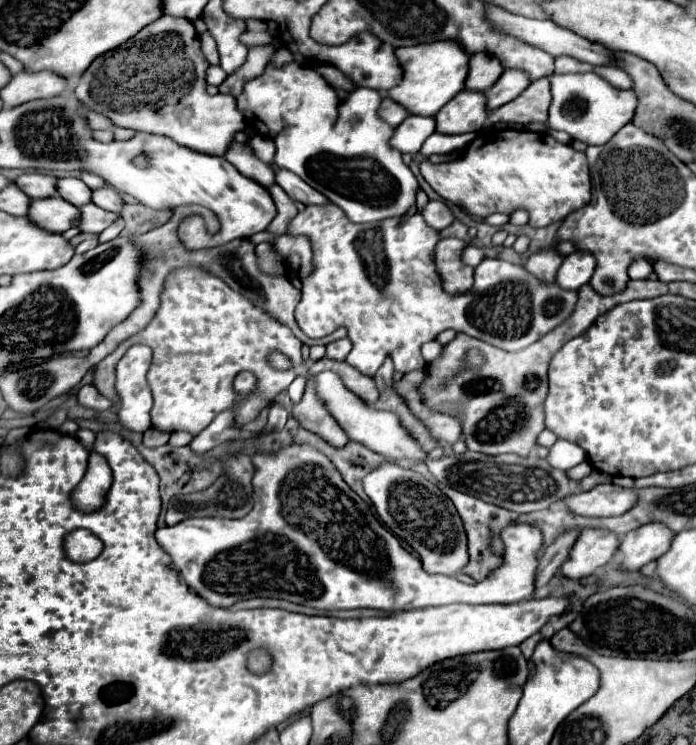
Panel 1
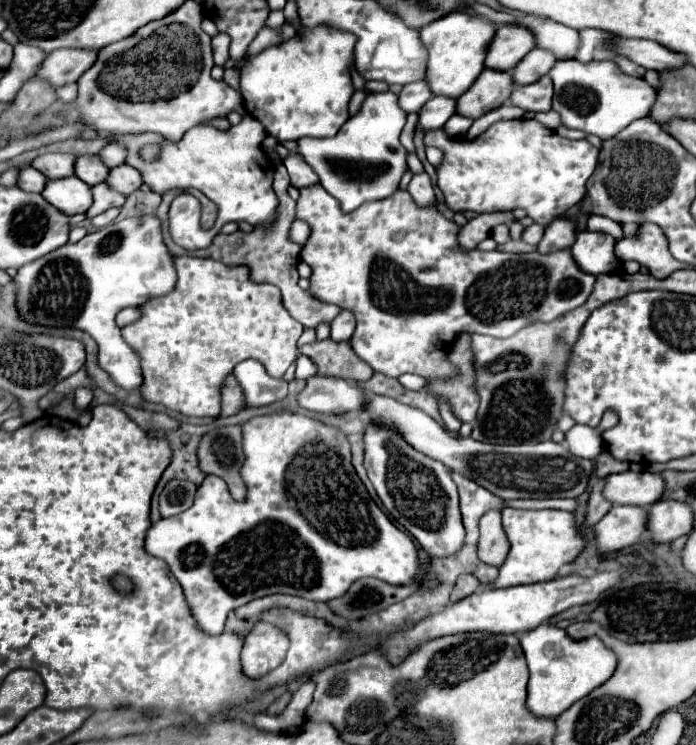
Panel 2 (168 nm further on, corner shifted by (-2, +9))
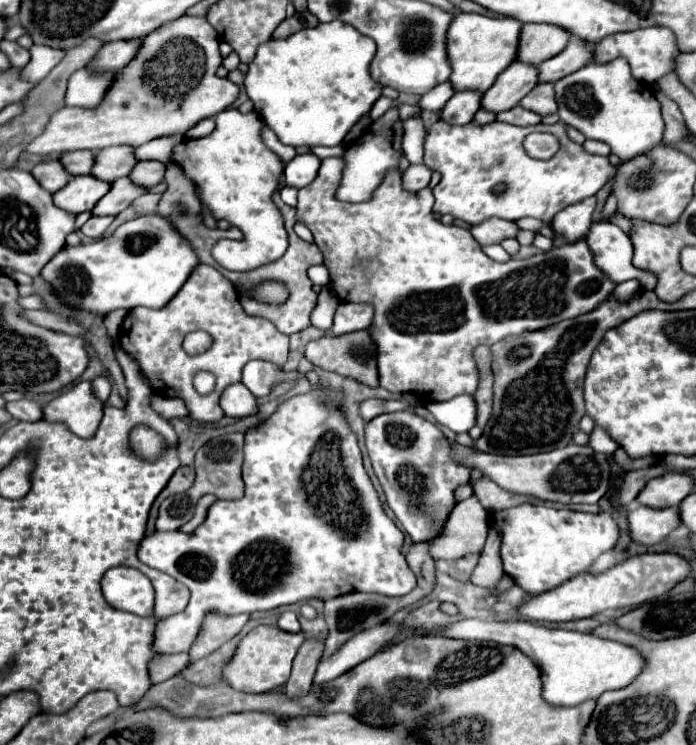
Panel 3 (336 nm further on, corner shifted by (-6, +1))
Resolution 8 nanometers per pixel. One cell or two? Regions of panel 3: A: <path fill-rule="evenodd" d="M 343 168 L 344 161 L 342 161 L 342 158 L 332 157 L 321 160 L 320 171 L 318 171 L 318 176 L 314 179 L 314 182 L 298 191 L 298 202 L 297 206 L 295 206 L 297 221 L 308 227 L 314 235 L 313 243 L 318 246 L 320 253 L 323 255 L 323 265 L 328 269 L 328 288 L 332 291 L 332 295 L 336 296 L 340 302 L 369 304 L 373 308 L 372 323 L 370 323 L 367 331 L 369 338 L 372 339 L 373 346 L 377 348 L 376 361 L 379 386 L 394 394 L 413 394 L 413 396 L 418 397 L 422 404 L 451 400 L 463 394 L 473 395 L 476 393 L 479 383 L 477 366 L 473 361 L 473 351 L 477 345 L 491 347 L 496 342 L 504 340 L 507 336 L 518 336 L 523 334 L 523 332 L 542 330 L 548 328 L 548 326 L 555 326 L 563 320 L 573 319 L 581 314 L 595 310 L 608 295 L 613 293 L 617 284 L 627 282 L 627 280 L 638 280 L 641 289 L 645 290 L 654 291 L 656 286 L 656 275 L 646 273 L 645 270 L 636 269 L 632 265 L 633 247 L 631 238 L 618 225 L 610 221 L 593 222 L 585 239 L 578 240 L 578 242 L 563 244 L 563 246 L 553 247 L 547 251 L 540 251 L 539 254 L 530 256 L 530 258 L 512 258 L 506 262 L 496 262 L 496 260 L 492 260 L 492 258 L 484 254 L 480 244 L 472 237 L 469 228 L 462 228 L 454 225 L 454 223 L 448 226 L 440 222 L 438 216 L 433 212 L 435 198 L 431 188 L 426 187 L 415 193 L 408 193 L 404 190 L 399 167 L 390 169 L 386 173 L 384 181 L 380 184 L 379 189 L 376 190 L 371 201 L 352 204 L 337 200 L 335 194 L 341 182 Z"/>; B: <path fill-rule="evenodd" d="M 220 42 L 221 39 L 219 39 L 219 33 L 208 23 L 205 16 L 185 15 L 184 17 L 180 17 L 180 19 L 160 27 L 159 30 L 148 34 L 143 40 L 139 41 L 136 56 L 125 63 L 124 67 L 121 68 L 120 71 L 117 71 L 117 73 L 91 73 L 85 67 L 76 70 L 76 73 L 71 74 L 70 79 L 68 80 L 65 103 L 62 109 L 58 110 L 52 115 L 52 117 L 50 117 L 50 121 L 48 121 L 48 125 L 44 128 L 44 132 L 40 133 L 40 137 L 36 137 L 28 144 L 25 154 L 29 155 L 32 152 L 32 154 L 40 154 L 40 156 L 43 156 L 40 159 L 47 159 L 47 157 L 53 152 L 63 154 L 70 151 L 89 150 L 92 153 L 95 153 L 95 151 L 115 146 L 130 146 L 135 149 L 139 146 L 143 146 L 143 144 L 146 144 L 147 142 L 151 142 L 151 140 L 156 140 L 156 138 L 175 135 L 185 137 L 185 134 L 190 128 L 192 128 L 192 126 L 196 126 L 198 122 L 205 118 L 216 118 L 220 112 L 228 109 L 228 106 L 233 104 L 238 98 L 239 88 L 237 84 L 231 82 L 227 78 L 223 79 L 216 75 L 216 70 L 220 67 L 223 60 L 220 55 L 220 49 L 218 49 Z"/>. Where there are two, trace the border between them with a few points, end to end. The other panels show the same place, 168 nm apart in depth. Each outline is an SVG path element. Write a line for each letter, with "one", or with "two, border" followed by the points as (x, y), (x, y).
A: two, border (585, 239), (585, 244), (592, 256), (592, 262), (616, 284)
B: two, border (115, 73), (112, 83), (96, 105), (83, 107), (64, 104)

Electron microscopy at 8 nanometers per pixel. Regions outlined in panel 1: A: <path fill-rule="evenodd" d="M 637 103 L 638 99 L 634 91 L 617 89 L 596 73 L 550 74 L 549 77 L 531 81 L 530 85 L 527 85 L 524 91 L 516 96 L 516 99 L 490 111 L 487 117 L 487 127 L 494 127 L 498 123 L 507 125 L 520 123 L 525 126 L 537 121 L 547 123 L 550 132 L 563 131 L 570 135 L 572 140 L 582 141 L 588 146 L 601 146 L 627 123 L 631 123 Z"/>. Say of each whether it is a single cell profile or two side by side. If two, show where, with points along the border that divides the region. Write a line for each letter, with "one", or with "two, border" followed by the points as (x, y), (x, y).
A: two, border (549, 77), (551, 100), (548, 107), (547, 123)

